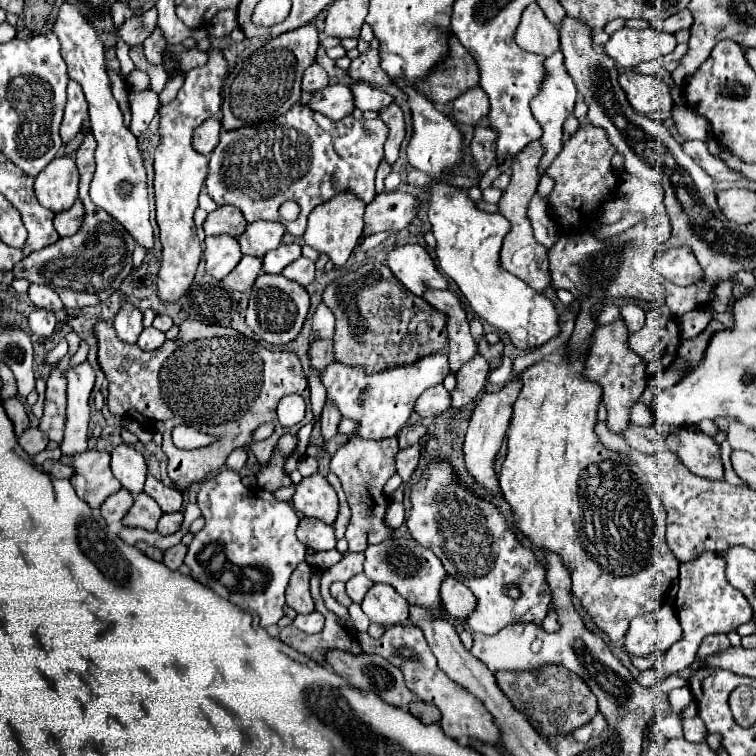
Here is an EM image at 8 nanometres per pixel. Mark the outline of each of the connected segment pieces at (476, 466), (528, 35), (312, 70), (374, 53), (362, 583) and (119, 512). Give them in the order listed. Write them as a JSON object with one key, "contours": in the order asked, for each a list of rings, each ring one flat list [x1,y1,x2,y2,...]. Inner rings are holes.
{"contours":[[[516,379,516,381,508,383,502,391,492,393,492,395,484,395,480,399,480,403,474,407,474,415,470,419,468,433,464,437,464,461,466,461,466,469,468,469,470,477,482,489,486,489,492,497,496,497,500,493,500,489,498,489,498,477,496,477,496,471,494,471,494,457,500,451,502,439,504,439,506,429,510,425,512,405,514,405,520,389,522,389,522,383,520,383,520,379]],[[538,3,524,9,520,25,516,29,516,43,530,53,552,55,560,49,560,35,554,23,550,23]],[[318,63,310,65,310,67,304,71,304,79,302,79,302,91,304,91,304,93,322,91,326,85,328,85,326,71,324,71]],[[368,49,364,51,358,59,354,59,348,67,348,75,352,77,352,81,362,81,368,85,392,85,392,77,386,75,380,67,380,53,378,49]],[[358,573,346,583,346,593,354,603,362,603,362,599,370,587,372,587,372,581,364,573]],[[120,489,118,493,110,495,104,503,102,503,102,517,108,521,108,523,118,523,122,521,122,517,130,511,130,507,134,505,134,497]]]}

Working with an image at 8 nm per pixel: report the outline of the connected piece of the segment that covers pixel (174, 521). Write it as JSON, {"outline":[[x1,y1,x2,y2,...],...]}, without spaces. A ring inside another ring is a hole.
{"outline":[[180,511,178,513,166,513,158,521,158,533,160,535,172,535,180,529,180,525,182,525,182,513]]}

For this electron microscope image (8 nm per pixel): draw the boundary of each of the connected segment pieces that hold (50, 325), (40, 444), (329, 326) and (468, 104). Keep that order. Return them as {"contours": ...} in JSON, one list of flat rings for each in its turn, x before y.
{"contours":[[[36,309,26,319,26,327,28,327,26,331,30,331,36,337,50,337,54,331,54,325,56,325,54,313,46,309]],[[28,427,28,429,18,437,18,443,20,443,20,447,22,447,28,455,36,455,36,453,40,453,40,451,46,449,48,437,46,437,40,429]],[[320,303,314,313,314,329,312,331,318,337,334,337,334,329,336,329,336,317,332,315,332,311,328,307,324,307,324,303]],[[482,87,468,89,456,101,452,101,450,117,458,123,476,125,486,115,488,115,488,95,484,95]]]}

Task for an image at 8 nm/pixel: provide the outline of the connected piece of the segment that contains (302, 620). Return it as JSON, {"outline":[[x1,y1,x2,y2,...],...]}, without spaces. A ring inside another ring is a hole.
{"outline":[[312,611,308,615,296,615,292,625,304,633,318,633,324,627,324,617,318,611]]}

